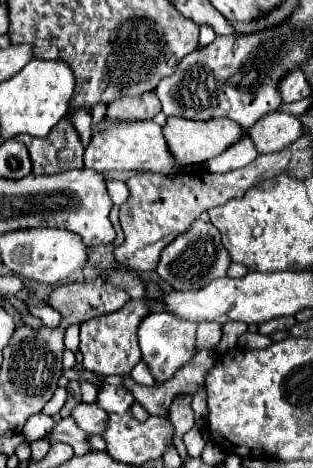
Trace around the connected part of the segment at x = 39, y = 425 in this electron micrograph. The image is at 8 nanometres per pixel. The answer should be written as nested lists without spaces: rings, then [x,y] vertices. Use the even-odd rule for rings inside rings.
[[[33,414],[29,420],[27,420],[27,424],[25,424],[25,428],[23,428],[23,432],[25,432],[25,436],[29,438],[29,440],[39,440],[39,438],[43,438],[51,428],[53,428],[53,418],[51,416],[45,416],[45,414]]]

